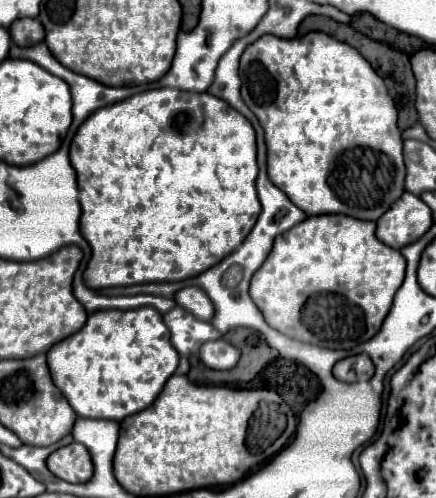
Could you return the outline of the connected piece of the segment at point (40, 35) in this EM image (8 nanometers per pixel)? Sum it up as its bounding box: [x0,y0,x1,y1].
[9,18,45,46]

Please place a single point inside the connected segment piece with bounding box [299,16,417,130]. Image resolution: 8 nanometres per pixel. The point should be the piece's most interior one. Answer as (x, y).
(392, 65)

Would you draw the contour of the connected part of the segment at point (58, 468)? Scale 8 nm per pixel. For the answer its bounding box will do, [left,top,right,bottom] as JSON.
[47,442,93,482]

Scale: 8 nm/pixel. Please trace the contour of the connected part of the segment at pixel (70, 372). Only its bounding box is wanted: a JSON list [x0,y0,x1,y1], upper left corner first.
[47,308,179,422]

